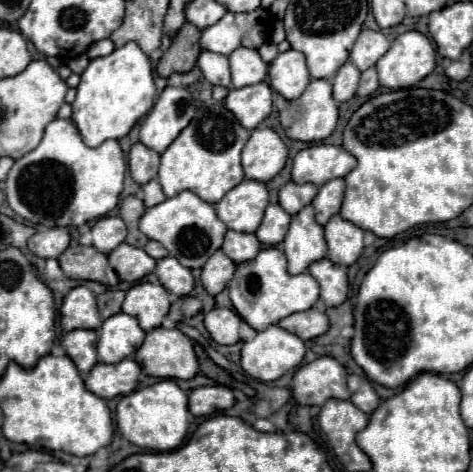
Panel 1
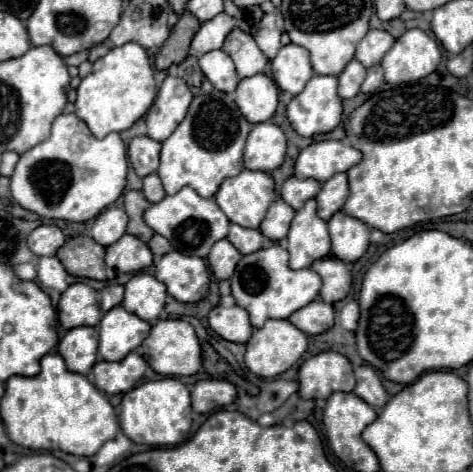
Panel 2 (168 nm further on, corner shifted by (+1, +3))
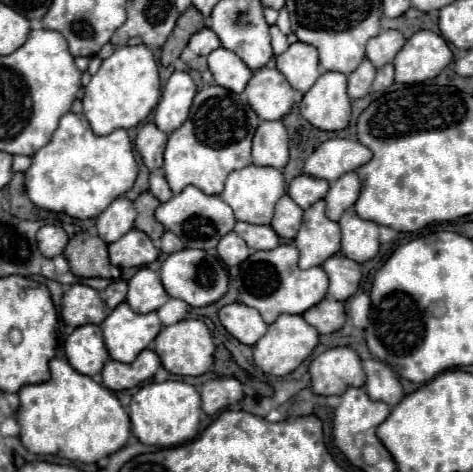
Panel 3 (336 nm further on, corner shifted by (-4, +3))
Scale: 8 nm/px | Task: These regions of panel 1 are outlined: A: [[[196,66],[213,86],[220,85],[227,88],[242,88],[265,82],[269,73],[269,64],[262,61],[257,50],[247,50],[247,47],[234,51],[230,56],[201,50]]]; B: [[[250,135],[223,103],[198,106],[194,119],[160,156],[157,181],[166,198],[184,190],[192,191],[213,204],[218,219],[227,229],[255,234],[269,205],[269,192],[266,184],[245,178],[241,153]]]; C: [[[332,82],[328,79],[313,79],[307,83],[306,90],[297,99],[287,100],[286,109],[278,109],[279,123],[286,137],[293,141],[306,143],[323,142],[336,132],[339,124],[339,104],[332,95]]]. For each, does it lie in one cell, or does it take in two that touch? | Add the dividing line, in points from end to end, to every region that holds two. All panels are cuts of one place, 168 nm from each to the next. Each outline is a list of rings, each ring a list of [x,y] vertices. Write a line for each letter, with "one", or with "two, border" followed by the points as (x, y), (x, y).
A: two, border (228, 56), (230, 72), (231, 87)
B: two, border (244, 177), (229, 191), (213, 204)
C: one

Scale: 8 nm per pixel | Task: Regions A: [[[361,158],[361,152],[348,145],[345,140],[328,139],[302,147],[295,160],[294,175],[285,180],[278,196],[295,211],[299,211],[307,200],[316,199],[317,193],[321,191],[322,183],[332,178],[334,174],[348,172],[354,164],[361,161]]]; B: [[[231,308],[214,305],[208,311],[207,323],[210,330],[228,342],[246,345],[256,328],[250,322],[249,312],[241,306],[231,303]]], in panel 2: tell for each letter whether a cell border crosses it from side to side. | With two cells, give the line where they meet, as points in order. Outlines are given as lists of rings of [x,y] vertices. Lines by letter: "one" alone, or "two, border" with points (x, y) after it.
A: two, border (294, 174), (299, 178), (312, 177), (321, 183)
B: one

